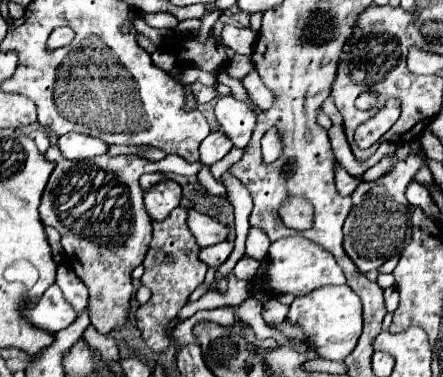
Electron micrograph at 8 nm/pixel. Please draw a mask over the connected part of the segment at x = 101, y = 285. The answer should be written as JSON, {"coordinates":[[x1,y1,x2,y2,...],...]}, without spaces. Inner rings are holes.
{"coordinates":[[50,155,50,161,56,163,56,167,54,167,54,171,50,175,50,181,48,181,46,191,42,195,42,201,40,201,40,219,42,219,44,225,52,225,60,233,64,233,62,247,64,247,64,253,66,253,66,261,72,265,74,273,84,281,84,285,90,291,90,305,88,305,90,321,102,335,108,335,116,327,124,327,128,323,130,299,132,299,132,271,144,261,144,255,146,255,146,249,148,249,148,243,150,243,150,237,152,237,152,225,150,225,152,221,146,215,146,211,144,211,144,203,142,203,142,193,144,191,142,191,142,187,138,183,140,175,150,173,150,171,166,169,166,173,178,173,178,175,188,175,190,177,190,175,198,173,200,165,198,163,190,163,190,161,182,161,182,157,174,157,174,155,168,155,162,161,148,161,148,159,140,159,140,157,134,157,134,155,132,157,128,157,128,155,118,155,118,157,102,155,102,157,86,159,86,161,68,161,68,159,60,157,60,155,54,155,54,157],[80,177,86,177,84,183,88,181,90,185,98,187,98,225,94,225,92,237,80,237,72,229,64,227,60,217,58,217,58,205,66,203,72,197,74,187,80,181]]}

